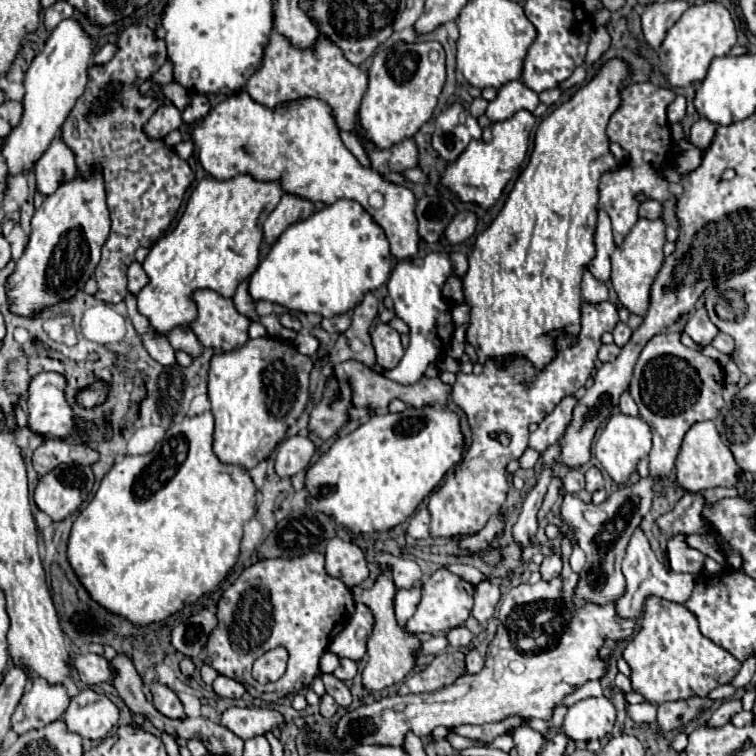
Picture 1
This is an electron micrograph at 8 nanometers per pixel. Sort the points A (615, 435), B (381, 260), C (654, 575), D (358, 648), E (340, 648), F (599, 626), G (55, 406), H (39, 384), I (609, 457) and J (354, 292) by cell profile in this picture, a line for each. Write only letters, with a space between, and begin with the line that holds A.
A I
B J
C
D E
F
G H

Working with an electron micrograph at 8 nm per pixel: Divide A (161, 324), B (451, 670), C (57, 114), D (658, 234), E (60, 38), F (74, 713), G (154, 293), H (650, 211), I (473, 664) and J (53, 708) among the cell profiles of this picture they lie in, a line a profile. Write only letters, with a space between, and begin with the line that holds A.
A G
B
C E
D
F
H
I
J

